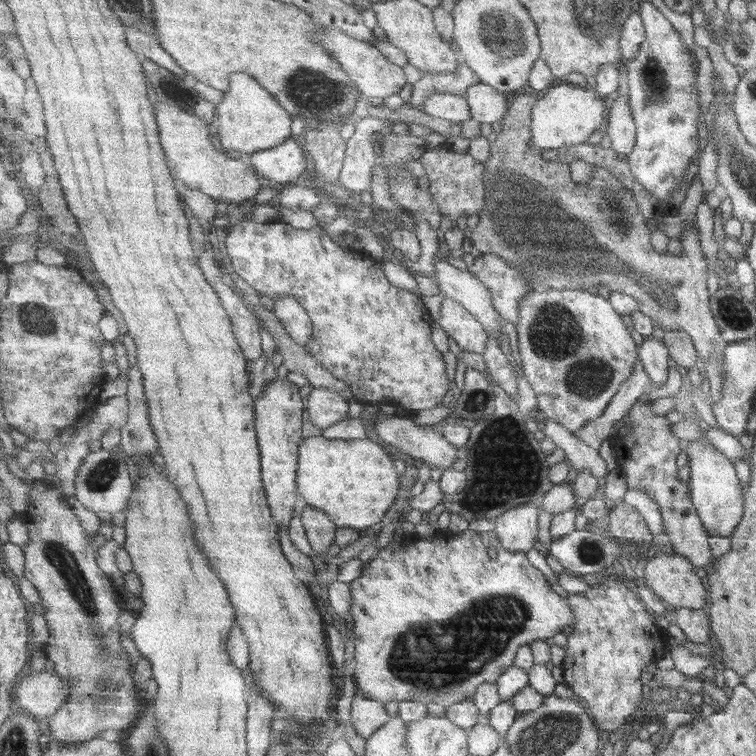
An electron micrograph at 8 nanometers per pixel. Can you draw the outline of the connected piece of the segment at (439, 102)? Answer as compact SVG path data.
M447 92L432 94L425 101L423 112L455 123L467 122L472 118L466 97Z

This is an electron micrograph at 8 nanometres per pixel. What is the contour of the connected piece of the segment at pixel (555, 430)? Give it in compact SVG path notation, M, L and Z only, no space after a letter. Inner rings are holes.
M545 418L541 426L546 436L555 441L565 454L567 462L578 473L589 470L597 479L607 478L607 464L601 458L599 450L583 442L574 432L553 419Z

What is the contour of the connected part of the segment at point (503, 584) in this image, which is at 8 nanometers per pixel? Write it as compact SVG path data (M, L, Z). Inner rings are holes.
M468 528L463 532L453 533L453 536L459 542L463 542L467 546L473 546L477 568L451 568L451 564L453 564L451 560L453 558L449 554L449 546L443 544L443 558L437 552L441 538L429 539L429 541L423 539L423 558L425 560L421 560L423 564L437 564L441 568L411 568L411 544L400 544L397 536L382 551L379 551L371 561L365 563L362 575L349 584L352 590L350 614L353 619L353 636L355 637L354 656L357 662L353 670L349 672L349 676L356 681L359 693L368 699L382 703L393 701L399 703L404 700L413 700L425 704L433 702L445 708L454 705L456 702L473 701L479 686L484 682L496 683L502 677L502 674L515 664L518 650L523 645L530 645L538 640L550 641L555 634L562 632L564 626L573 626L575 624L574 611L571 610L567 597L563 598L563 596L559 596L551 588L551 585L547 582L547 578L545 578L545 574L529 562L526 553L516 553L515 551L507 550L495 531L481 533ZM431 548L435 548L435 554L431 554L431 552L427 554L425 552L425 550L431 550Z

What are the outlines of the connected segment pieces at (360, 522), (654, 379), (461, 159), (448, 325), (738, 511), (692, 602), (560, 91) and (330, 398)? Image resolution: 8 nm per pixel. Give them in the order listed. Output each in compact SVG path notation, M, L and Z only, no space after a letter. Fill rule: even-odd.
M317 435L305 437L299 447L298 486L301 498L306 505L328 514L338 528L354 528L360 532L369 526L379 523L387 510L393 506L399 494L399 477L393 466L393 455L385 452L385 448L369 438L343 440L328 439Z
M644 338L638 352L639 360L643 363L653 386L663 387L669 378L669 368L671 368L669 362L672 359L667 346L656 338Z
M446 145L426 149L421 158L428 177L428 191L434 196L438 210L452 222L456 218L480 214L486 208L486 168L469 153L459 153Z
M445 297L441 303L440 328L466 352L485 354L488 333L482 322L460 302Z
M704 440L682 441L683 451L691 459L691 495L697 515L703 521L706 533L730 538L738 522L742 520L742 488L732 463Z
M658 552L648 556L644 567L646 586L661 600L664 600L671 610L678 607L701 609L705 600L705 588L701 580L695 576L695 565L686 556L677 552L672 554Z
M571 83L549 88L537 94L538 102L534 106L532 128L533 142L540 149L551 150L577 146L587 143L591 134L605 124L605 104L596 90L580 87Z
M313 387L305 398L305 408L312 424L324 429L349 416L349 404L336 389Z

